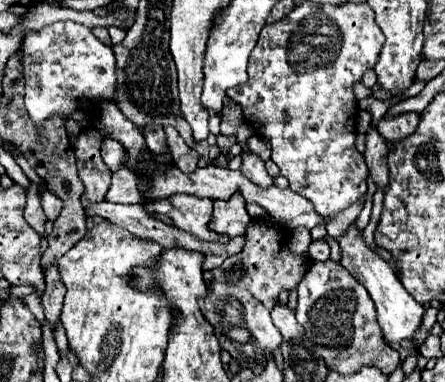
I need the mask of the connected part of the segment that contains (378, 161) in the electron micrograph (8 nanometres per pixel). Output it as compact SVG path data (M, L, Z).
M368 128L368 138L366 138L366 150L364 150L364 160L370 170L370 178L376 182L380 190L388 188L388 164L386 164L386 154L388 146L384 138L380 138L376 128Z

